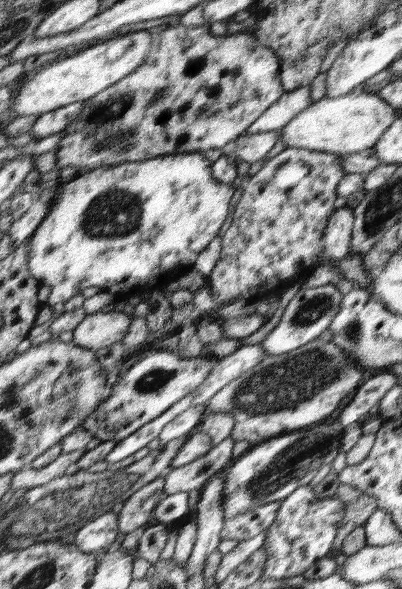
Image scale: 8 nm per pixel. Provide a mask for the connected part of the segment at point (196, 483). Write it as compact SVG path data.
M231 436L226 437L221 443L213 446L205 455L195 461L175 467L165 475L165 494L173 495L179 491L193 491L202 488L214 473L221 471L233 461L231 451L235 441Z

